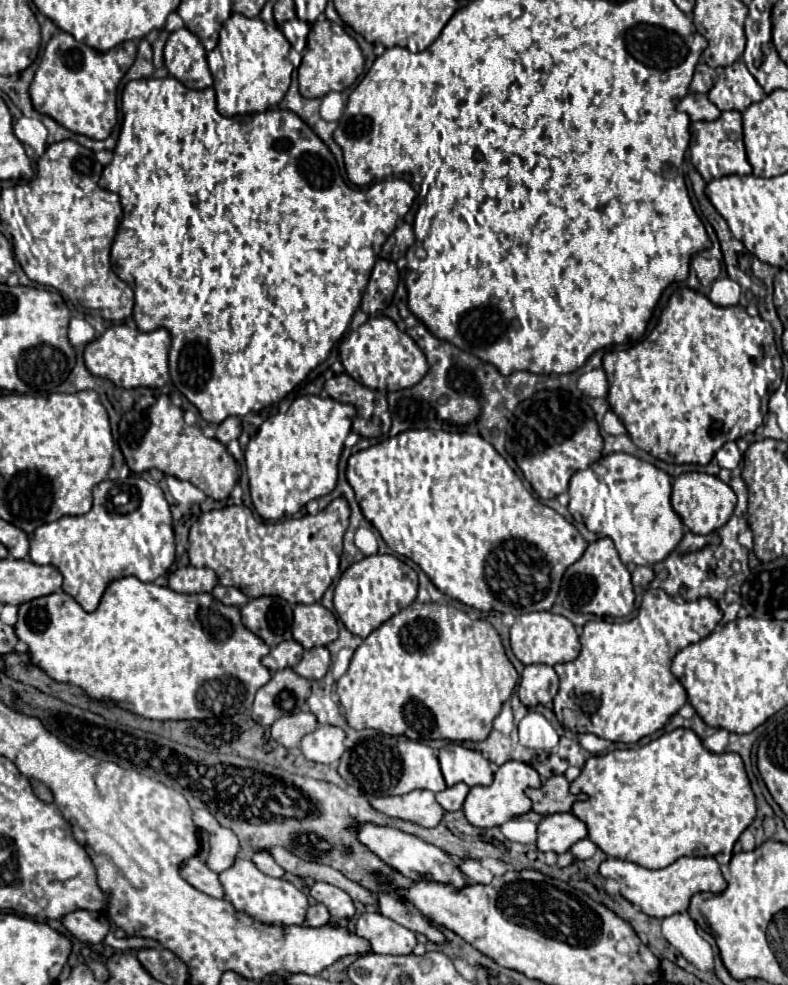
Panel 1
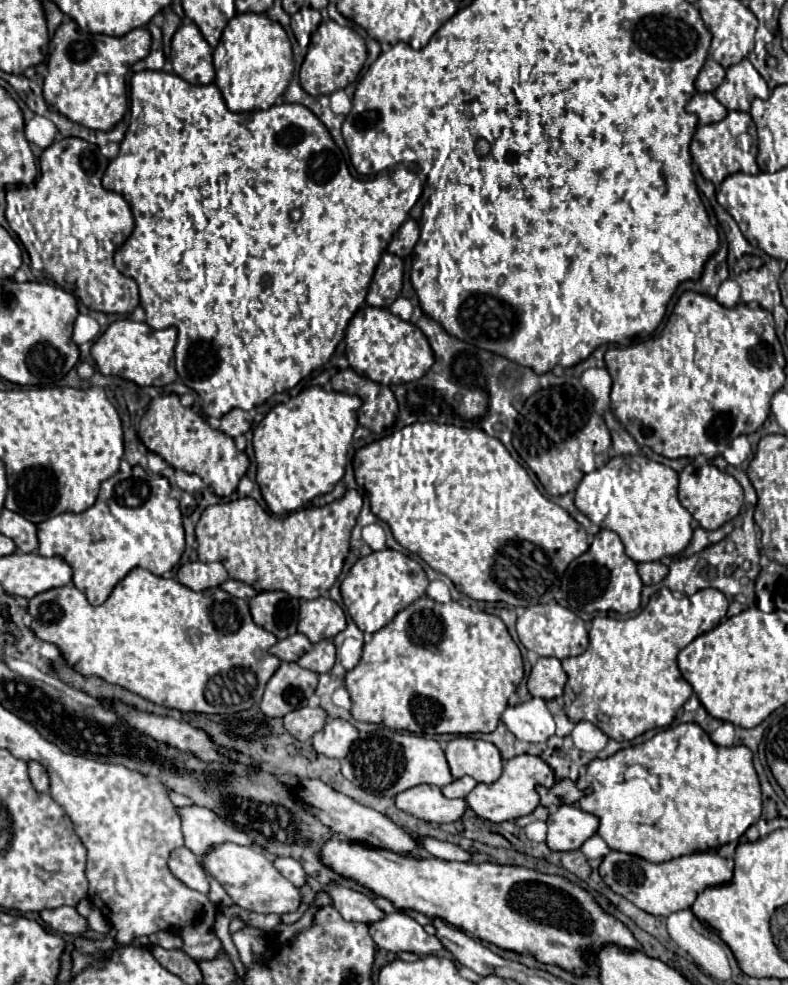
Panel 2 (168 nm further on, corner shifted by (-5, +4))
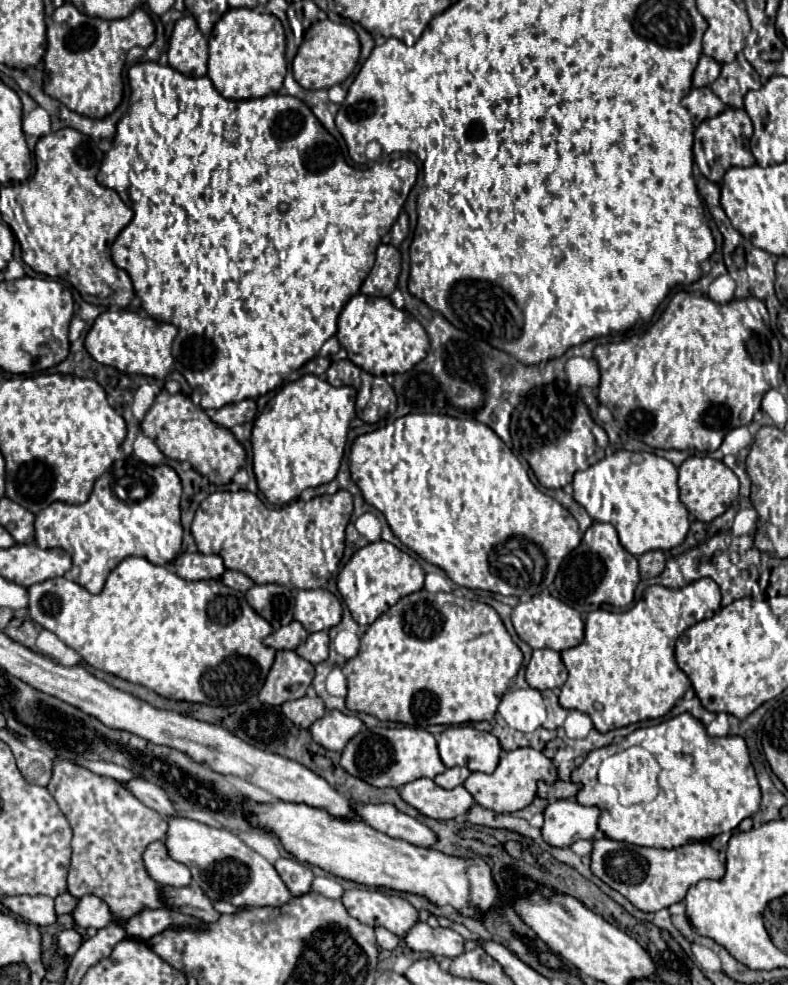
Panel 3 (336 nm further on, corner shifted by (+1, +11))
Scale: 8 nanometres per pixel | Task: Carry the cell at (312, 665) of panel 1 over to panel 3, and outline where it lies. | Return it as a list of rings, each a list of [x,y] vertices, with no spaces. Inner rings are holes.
[[[325,630],[309,634],[309,638],[305,640],[305,644],[301,644],[301,648],[297,648],[295,652],[301,658],[309,660],[311,664],[323,662],[327,658],[327,654],[329,654],[329,634]]]

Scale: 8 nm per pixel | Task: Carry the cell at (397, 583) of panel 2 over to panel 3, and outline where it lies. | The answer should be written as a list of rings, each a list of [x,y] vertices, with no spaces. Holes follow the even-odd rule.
[[[379,540],[357,550],[337,576],[337,588],[349,612],[359,626],[373,624],[383,612],[387,612],[399,598],[423,588],[425,572],[415,558],[399,550],[391,542]]]

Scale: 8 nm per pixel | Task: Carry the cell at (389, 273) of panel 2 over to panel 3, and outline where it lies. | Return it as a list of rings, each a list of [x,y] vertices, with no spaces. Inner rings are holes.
[[[381,244],[377,248],[377,260],[369,276],[361,286],[361,294],[389,298],[397,288],[397,276],[401,272],[401,254],[391,244]]]

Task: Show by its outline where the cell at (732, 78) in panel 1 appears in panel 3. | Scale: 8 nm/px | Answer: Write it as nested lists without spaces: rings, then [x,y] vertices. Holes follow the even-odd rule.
[[[739,54],[731,64],[723,64],[719,78],[711,84],[719,100],[731,108],[743,108],[745,94],[749,90],[757,90],[759,86],[759,74],[753,70],[743,54]]]

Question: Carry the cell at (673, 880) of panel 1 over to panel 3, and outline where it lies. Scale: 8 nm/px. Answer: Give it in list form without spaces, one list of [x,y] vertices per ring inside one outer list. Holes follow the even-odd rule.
[[[599,838],[593,842],[591,870],[609,888],[621,892],[635,908],[643,912],[657,912],[661,908],[669,908],[675,902],[681,902],[689,886],[697,884],[699,880],[719,880],[725,874],[725,864],[721,862],[719,852],[713,850],[707,842],[691,842],[681,848],[661,850]]]

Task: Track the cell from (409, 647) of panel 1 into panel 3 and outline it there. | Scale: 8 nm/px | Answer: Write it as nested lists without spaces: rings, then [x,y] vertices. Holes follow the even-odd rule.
[[[419,590],[413,592],[405,598],[401,598],[393,608],[389,608],[389,612],[385,612],[383,616],[379,616],[363,634],[361,638],[361,648],[359,654],[351,660],[347,660],[347,664],[343,666],[343,674],[347,676],[347,708],[355,710],[355,712],[365,712],[371,714],[379,720],[385,722],[401,722],[401,724],[409,724],[409,726],[417,726],[417,728],[425,728],[431,724],[465,724],[465,722],[479,722],[479,720],[493,720],[497,706],[501,702],[503,692],[509,688],[511,678],[519,672],[523,662],[523,654],[519,650],[519,646],[513,642],[513,638],[509,636],[509,632],[505,630],[499,614],[483,602],[477,600],[465,600],[465,598],[457,598],[455,594],[449,592],[439,592],[439,594],[431,594],[427,590]]]

